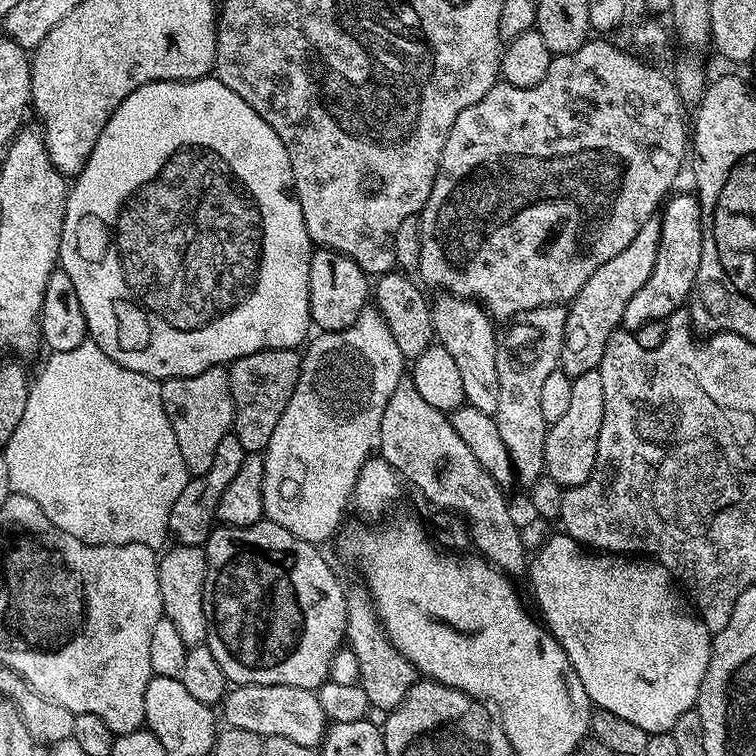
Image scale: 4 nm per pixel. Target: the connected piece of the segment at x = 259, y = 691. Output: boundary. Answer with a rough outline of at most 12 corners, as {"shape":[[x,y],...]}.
{"shape":[[237,684],[229,728],[317,747],[330,727],[311,688]]}

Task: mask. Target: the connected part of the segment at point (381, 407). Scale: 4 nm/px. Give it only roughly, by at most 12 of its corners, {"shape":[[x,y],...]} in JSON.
{"shape":[[384,315],[320,332],[270,434],[267,519],[317,546],[406,361]]}

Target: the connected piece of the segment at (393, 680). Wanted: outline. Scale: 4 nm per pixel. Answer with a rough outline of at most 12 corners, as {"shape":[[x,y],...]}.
{"shape":[[363,583],[347,589],[346,644],[373,708],[391,712],[418,673],[384,633]]}

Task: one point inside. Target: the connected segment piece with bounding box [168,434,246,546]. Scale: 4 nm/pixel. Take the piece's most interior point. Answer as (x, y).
(192, 518)

